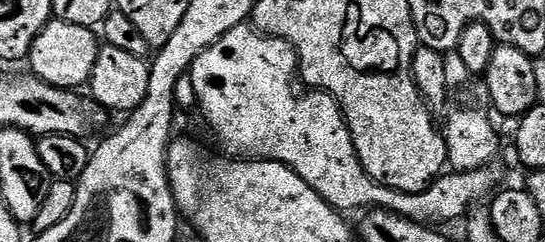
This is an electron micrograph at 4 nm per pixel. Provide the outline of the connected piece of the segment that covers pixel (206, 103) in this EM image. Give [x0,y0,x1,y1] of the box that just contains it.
[191,25,497,225]

